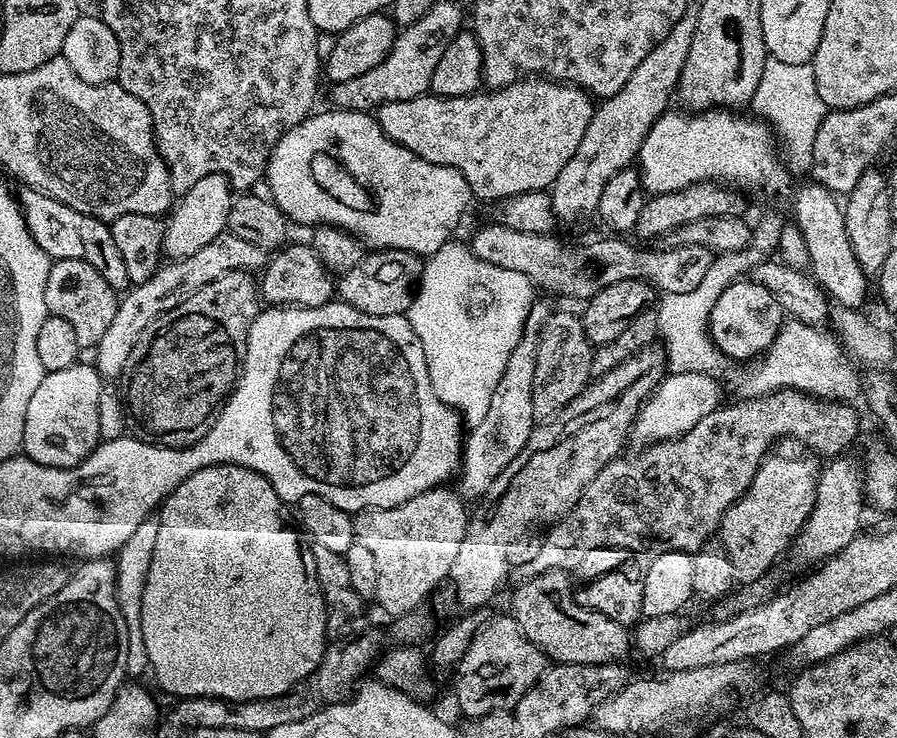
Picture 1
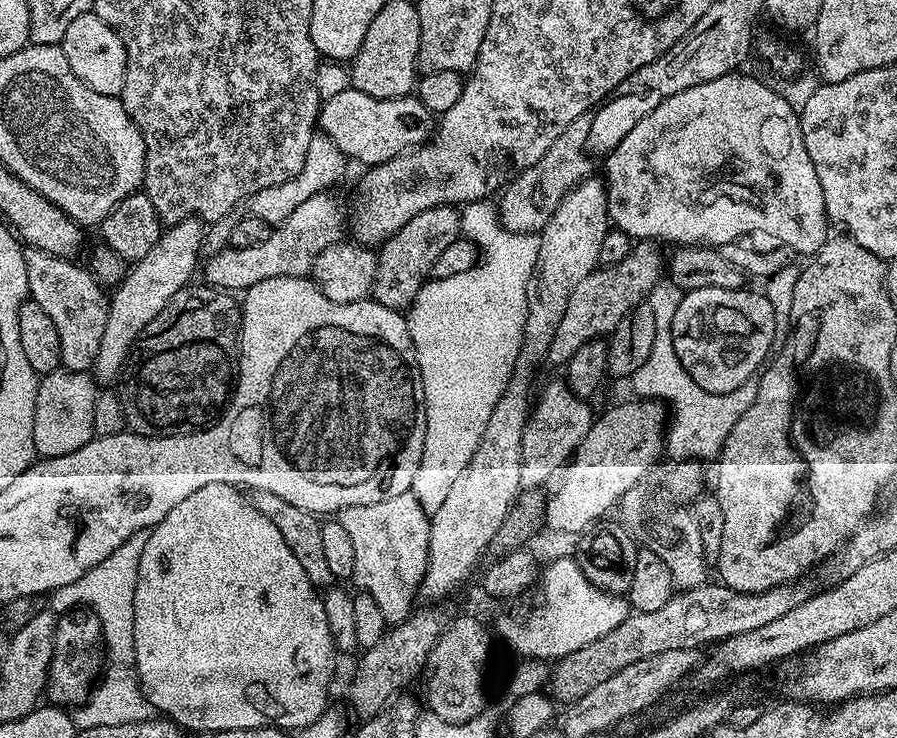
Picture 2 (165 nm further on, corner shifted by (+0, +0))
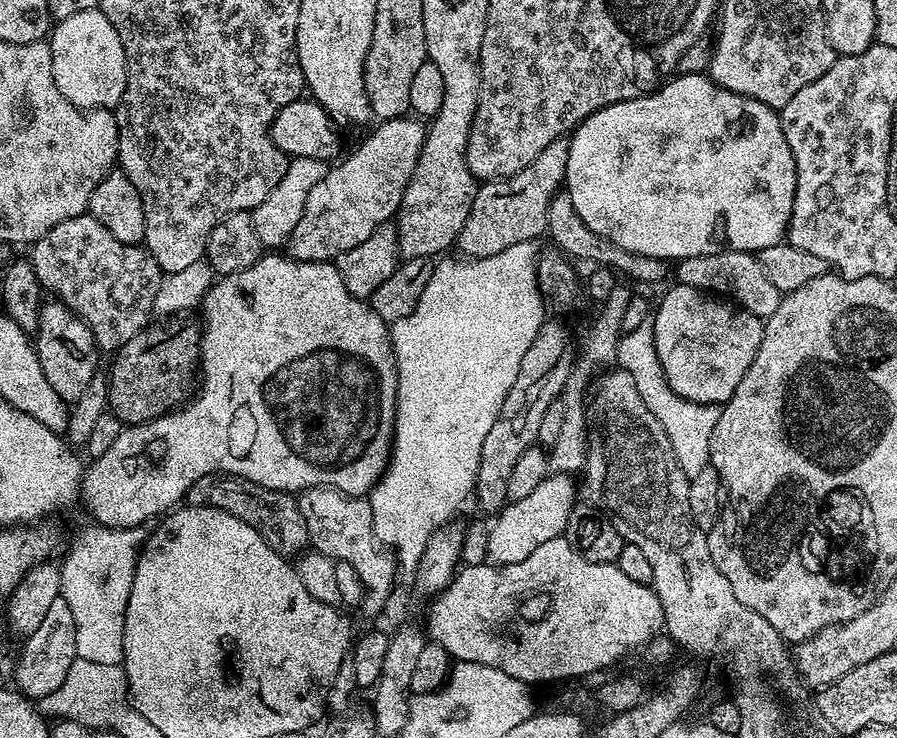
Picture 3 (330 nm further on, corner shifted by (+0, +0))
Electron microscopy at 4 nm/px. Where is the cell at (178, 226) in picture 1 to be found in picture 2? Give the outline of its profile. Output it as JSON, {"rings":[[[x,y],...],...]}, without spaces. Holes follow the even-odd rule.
{"rings":[[[195,218],[167,225],[161,231],[158,242],[152,247],[150,254],[135,261],[127,269],[124,279],[115,285],[108,302],[106,331],[102,333],[96,361],[90,369],[97,385],[112,386],[117,383],[128,354],[142,330],[160,313],[162,306],[166,306],[166,302],[170,302],[170,298],[178,294],[178,290],[189,287],[188,279],[191,278],[195,266],[197,269],[202,256],[205,231],[205,225]]]}

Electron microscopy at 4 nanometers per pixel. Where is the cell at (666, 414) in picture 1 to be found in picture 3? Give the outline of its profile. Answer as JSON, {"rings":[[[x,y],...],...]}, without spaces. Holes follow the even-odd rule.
{"rings":[[[550,474],[537,489],[529,495],[519,499],[518,502],[508,503],[497,513],[496,522],[492,522],[488,532],[487,552],[488,560],[496,565],[513,565],[514,562],[522,562],[528,558],[539,546],[550,539],[563,535],[568,524],[569,512],[576,503],[578,490],[574,488],[573,477],[568,474]]]}

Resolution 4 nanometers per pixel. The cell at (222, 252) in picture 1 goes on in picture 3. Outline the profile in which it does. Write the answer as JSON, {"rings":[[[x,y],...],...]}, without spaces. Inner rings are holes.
{"rings":[[[408,119],[377,123],[377,128],[348,157],[345,155],[329,167],[325,177],[310,190],[301,220],[287,238],[286,252],[291,259],[335,261],[337,256],[366,242],[378,226],[395,217],[400,211],[402,194],[406,194],[406,186],[414,174],[426,135],[425,125],[419,119]]]}

